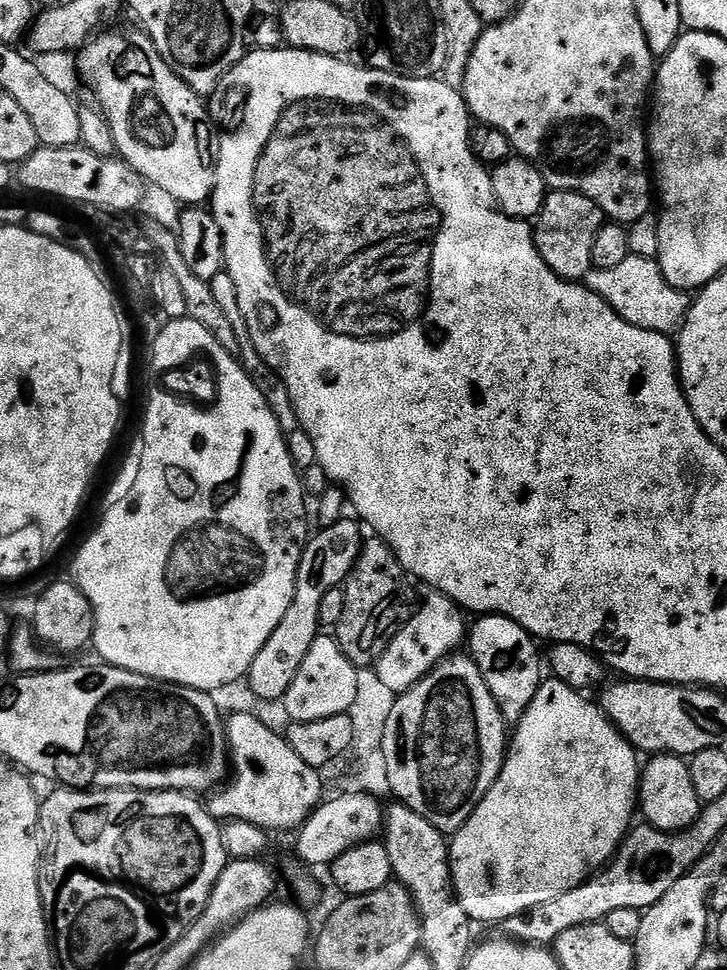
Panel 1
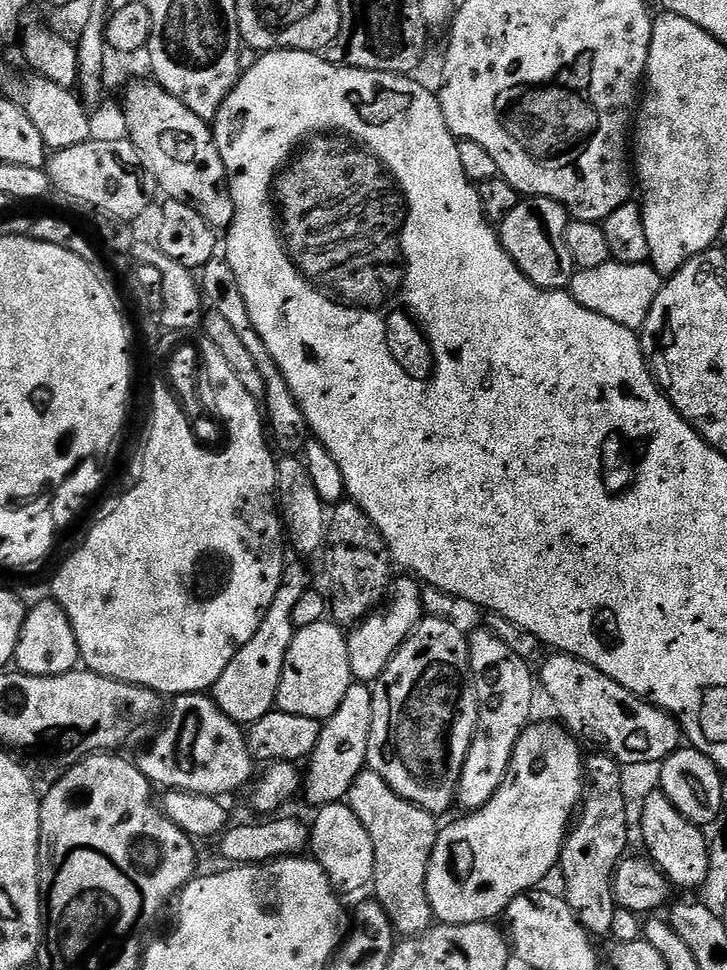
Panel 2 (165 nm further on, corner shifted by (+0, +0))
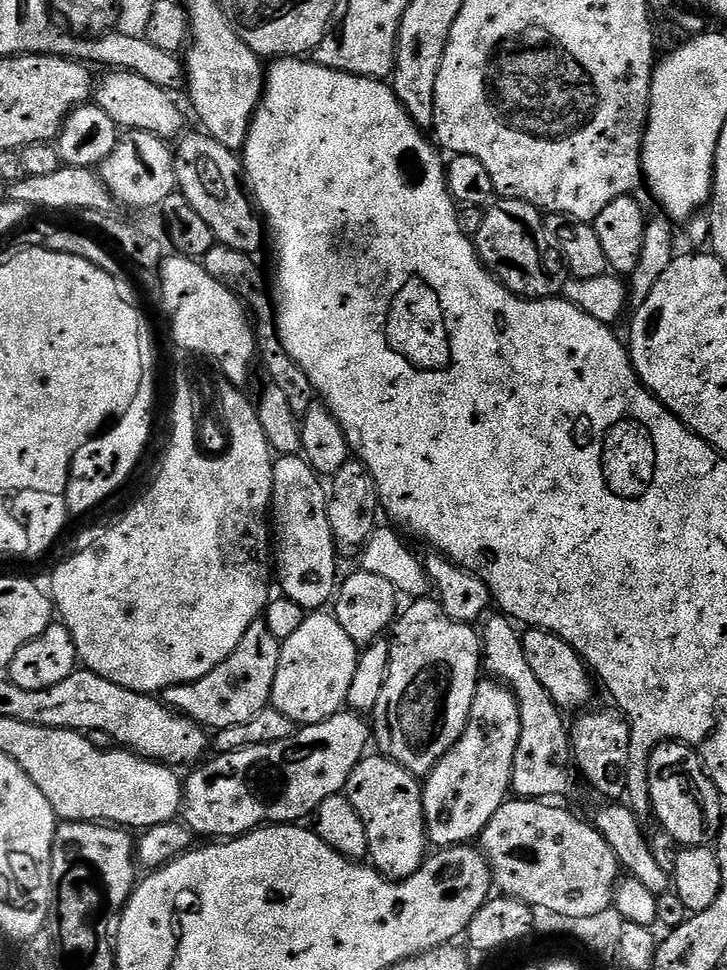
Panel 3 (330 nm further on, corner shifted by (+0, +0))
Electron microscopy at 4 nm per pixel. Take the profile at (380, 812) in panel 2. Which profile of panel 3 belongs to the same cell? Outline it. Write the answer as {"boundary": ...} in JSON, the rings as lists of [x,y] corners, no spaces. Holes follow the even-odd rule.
{"boundary":[[[368,754],[350,770],[343,795],[347,796],[350,806],[358,810],[362,826],[366,826],[367,859],[371,867],[389,882],[413,876],[430,852],[421,781],[410,774],[410,770],[398,766],[398,762],[379,754]]]}

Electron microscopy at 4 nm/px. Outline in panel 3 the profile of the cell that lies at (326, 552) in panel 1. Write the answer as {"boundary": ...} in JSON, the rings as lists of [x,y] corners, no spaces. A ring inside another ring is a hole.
{"boundary":[[[262,618],[255,620],[250,630],[242,634],[242,642],[238,642],[234,654],[230,654],[226,662],[214,666],[210,674],[194,682],[165,688],[163,703],[205,730],[219,730],[250,722],[254,714],[269,707],[274,690],[274,674],[278,674],[281,643],[281,640],[274,638],[274,634],[270,634],[270,626],[266,626]]]}

